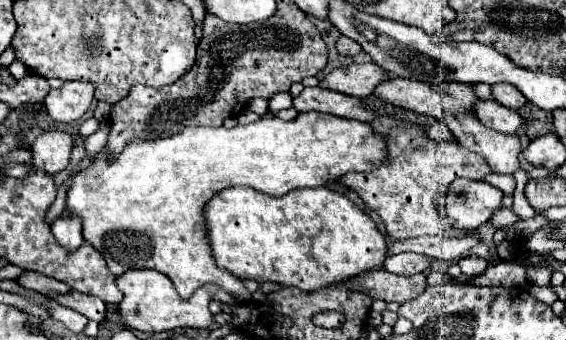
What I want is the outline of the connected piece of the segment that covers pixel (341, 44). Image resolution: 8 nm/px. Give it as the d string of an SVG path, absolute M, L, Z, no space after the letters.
M340 36L340 38L338 38L336 50L338 50L338 54L342 54L342 56L356 56L356 54L362 52L360 44L354 42L354 40L348 38L348 36Z

